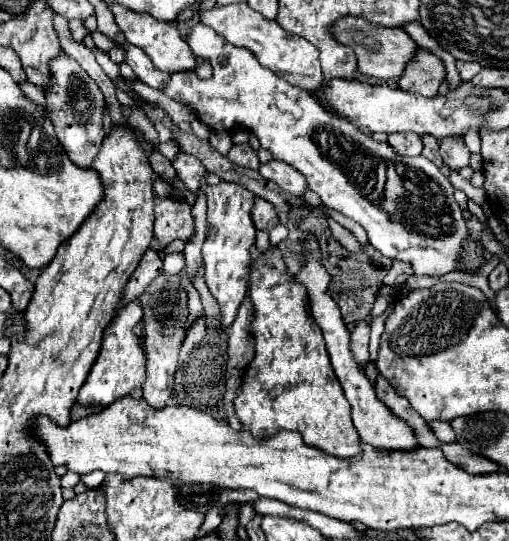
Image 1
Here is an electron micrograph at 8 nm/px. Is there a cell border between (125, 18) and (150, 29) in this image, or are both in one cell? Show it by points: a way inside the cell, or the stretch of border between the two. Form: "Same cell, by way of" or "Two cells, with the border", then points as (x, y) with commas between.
Same cell, by way of (138, 22)

